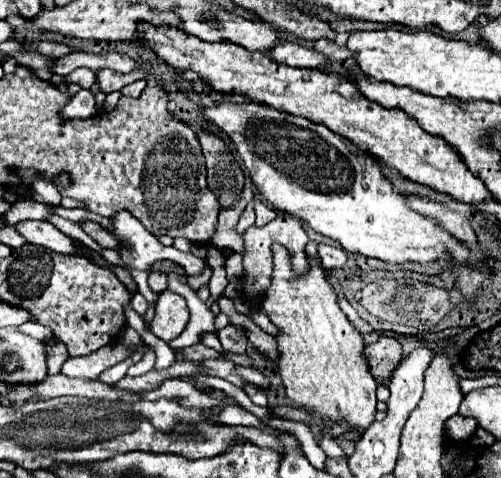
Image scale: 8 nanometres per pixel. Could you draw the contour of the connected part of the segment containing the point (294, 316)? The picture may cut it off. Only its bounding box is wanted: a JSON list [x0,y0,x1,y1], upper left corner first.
[263,244,377,442]

